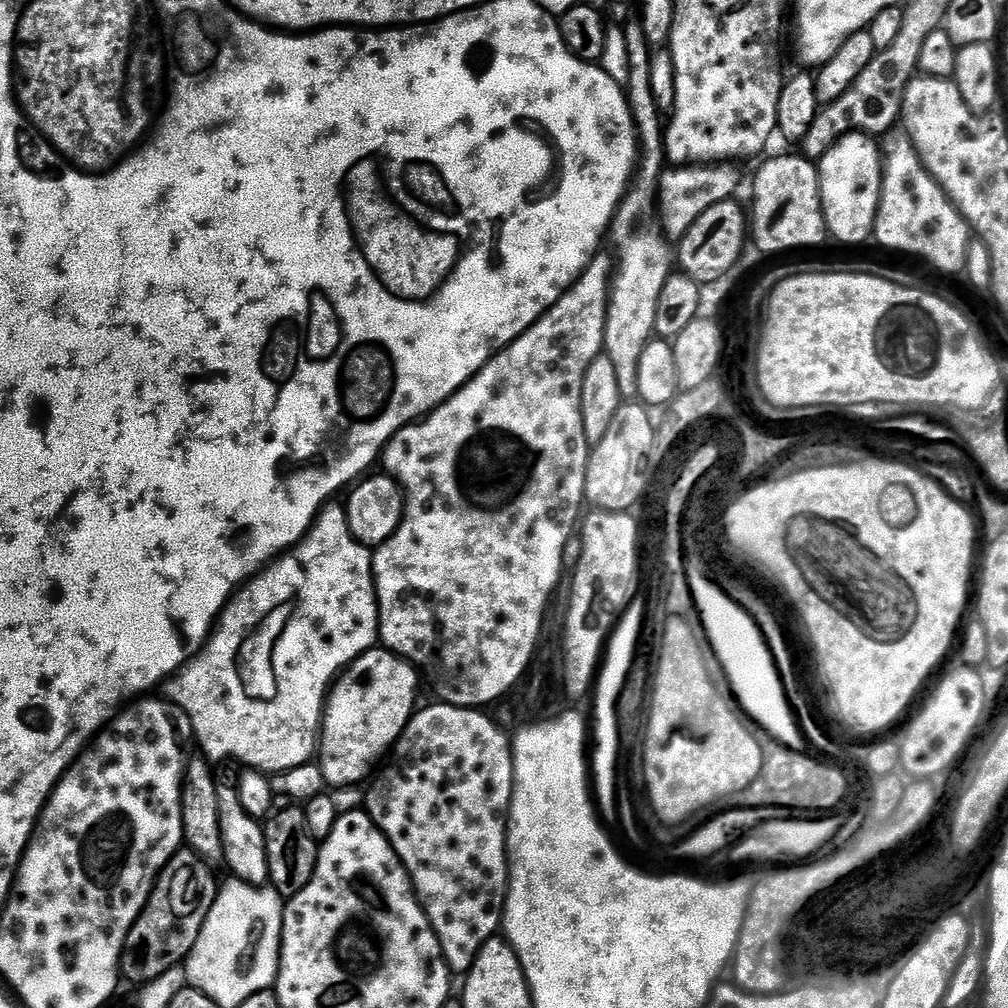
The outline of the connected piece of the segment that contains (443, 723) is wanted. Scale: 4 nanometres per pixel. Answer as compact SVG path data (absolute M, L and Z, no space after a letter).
M443 702L435 703L429 708L421 707L412 713L412 721L408 723L406 730L397 740L396 747L390 753L390 759L383 765L384 773L380 777L377 775L367 785L368 797L365 798L363 807L368 817L380 827L382 834L386 834L390 846L394 846L398 858L406 866L408 876L412 880L412 887L416 889L416 897L419 898L428 921L432 923L432 928L438 934L449 969L456 974L459 972L467 974L474 966L481 946L501 931L504 918L504 903L508 897L508 812L512 809L512 791L514 790L512 740L510 736L507 736L508 732L491 715L487 716L487 711L459 708Z

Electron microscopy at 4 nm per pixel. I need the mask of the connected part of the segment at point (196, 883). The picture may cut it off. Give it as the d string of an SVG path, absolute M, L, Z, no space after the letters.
M181 850L173 854L156 883L152 886L152 893L144 911L134 922L128 935L128 942L124 945L122 957L122 972L125 977L139 982L147 982L166 974L166 970L183 965L192 952L194 942L198 942L198 934L210 914L210 906L214 906L218 891L218 879L212 873L213 865L203 860L197 852Z

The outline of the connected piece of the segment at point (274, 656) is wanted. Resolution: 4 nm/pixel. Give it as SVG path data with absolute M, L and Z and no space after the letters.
M329 502L320 509L316 515L316 521L312 523L303 540L294 548L289 548L279 558L267 565L266 570L252 577L247 584L243 585L228 601L220 619L216 621L212 635L204 643L203 648L189 659L188 663L167 681L167 699L173 705L177 704L188 715L192 723L192 732L200 743L199 751L209 761L224 760L229 756L232 760L241 760L244 766L257 772L271 774L273 772L285 772L294 766L302 766L309 763L317 755L318 741L324 723L324 706L328 693L336 679L358 655L356 648L356 636L380 635L380 607L376 601L376 582L372 578L373 553L363 544L359 544L352 536L348 510L343 503Z

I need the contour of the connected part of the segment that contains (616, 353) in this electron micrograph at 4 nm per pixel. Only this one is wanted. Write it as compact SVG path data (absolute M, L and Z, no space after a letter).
M629 19L628 23L623 25L622 35L624 35L624 37L626 38L626 46L630 50L630 78L628 79L626 85L626 95L628 97L628 105L630 106L630 110L632 111L632 117L634 118L634 122L636 123L636 131L638 133L638 148L642 155L639 157L638 167L629 183L627 193L620 207L617 208L614 217L614 228L617 228L617 230L620 231L621 234L624 235L624 237L622 237L620 240L620 260L618 256L618 267L615 269L614 283L611 285L610 288L610 303L608 305L608 313L606 314L606 326L604 327L603 351L610 358L610 362L614 362L614 370L618 370L618 390L620 391L621 397L623 397L625 401L632 402L635 401L640 395L640 391L638 390L638 358L642 358L642 350L645 348L645 346L647 346L648 341L653 339L656 330L656 311L658 310L658 298L662 294L662 286L666 286L669 275L673 271L674 256L672 252L671 254L668 253L668 247L670 247L669 241L666 239L660 227L659 219L657 219L657 217L654 215L653 197L657 195L658 189L660 187L660 174L666 164L666 157L664 155L664 137L662 135L662 113L660 111L660 107L654 102L654 90L651 89L650 84L650 66L652 65L652 54L654 48L653 45L649 44L648 39L646 38L646 34L642 30L639 19Z

